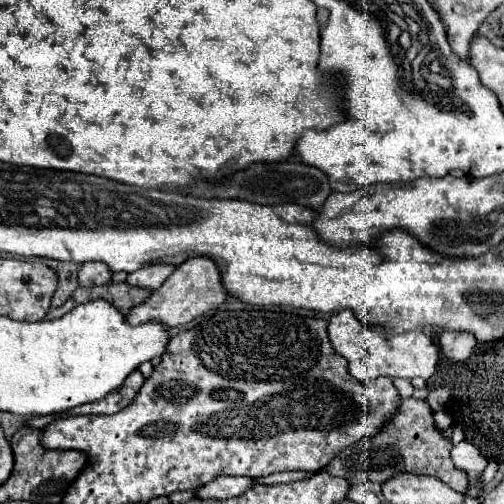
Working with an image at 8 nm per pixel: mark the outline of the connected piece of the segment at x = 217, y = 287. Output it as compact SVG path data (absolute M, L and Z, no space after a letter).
M202 255L190 257L182 265L178 265L176 271L164 281L164 285L160 289L156 289L144 303L130 309L126 315L126 321L130 325L140 325L140 323L158 319L168 329L172 329L172 327L186 325L208 311L216 311L220 305L226 303L228 297L230 295L222 283L222 275L218 271L216 261L212 261L210 257L202 257Z

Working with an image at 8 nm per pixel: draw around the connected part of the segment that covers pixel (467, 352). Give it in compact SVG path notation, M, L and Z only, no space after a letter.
M442 331L438 345L442 355L454 361L466 361L476 347L476 337L468 331Z

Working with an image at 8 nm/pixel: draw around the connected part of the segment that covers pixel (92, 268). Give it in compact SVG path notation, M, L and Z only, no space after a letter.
M100 261L84 263L78 271L78 283L82 287L106 285L110 279L112 279L112 271L106 267L106 263L100 263Z

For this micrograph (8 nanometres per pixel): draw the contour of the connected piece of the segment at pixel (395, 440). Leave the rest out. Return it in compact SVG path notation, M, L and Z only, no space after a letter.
M410 397L410 399L402 401L398 415L394 417L394 423L390 423L390 427L386 427L386 431L374 435L374 439L362 439L354 447L348 447L346 451L342 451L342 455L338 455L338 459L334 459L334 463L330 463L326 467L326 471L330 471L332 475L338 475L338 477L346 477L354 483L358 483L366 477L368 481L380 483L380 485L398 473L432 475L432 477L444 481L454 491L468 495L472 487L482 485L482 477L478 475L476 481L470 481L468 473L458 469L452 463L450 451L452 451L452 441L436 427L432 407L426 401L418 401L418 399Z

